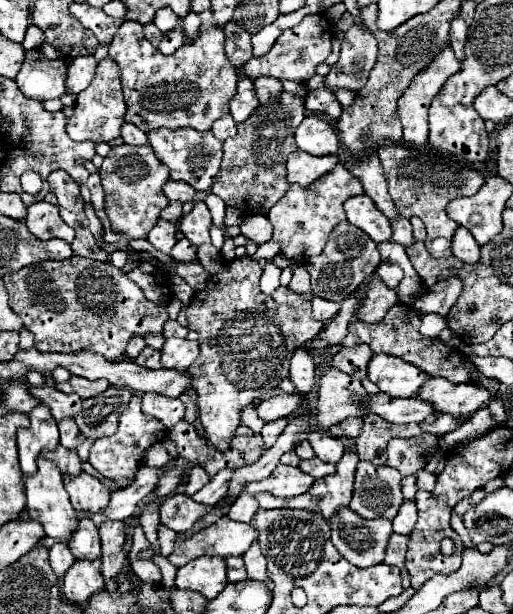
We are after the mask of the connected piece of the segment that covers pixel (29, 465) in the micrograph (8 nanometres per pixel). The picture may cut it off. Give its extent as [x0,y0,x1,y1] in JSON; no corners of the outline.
[18,407,60,477]

